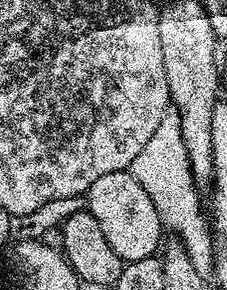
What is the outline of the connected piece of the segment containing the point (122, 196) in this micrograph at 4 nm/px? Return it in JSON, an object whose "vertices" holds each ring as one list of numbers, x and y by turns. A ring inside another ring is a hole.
{"vertices":[[128,169,99,176,96,183,91,184,87,190,85,201,87,209,100,225,105,240,124,263,152,257,160,249,163,242,160,214,145,188,142,188]]}

